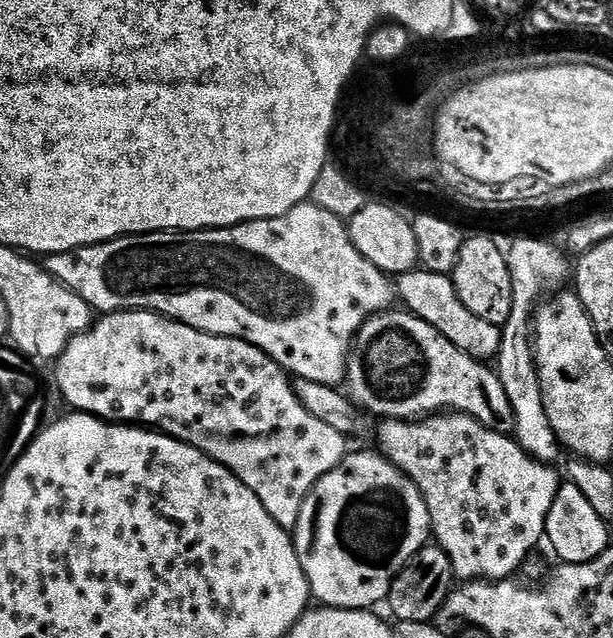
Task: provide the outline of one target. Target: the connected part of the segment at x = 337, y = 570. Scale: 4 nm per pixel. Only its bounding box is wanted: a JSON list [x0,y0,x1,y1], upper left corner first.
[291,450,431,611]

